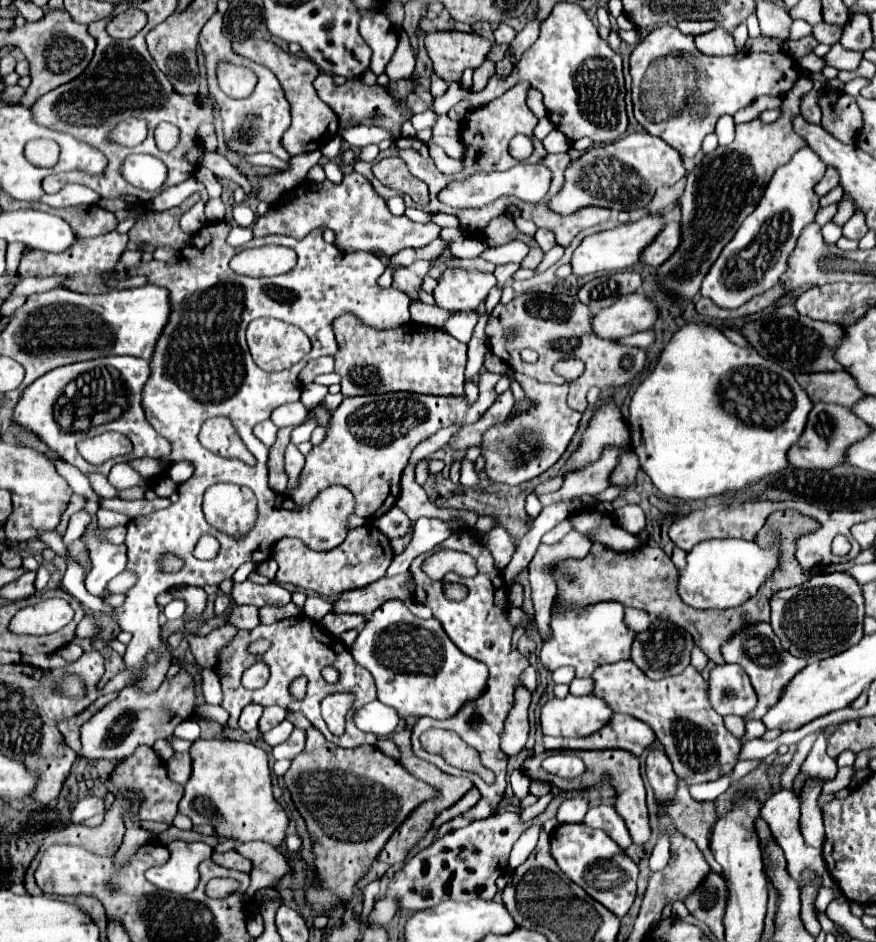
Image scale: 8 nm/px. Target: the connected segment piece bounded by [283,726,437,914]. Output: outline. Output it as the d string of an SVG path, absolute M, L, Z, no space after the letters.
M315 726L307 730L305 750L293 758L283 778L313 844L317 874L313 880L305 880L305 904L317 914L331 914L345 906L393 830L421 802L437 798L433 786L411 776L375 746L341 748L327 742Z

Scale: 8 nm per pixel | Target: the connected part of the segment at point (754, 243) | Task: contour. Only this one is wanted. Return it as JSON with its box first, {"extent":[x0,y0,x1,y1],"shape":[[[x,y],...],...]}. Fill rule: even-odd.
{"extent":[701,146,827,308],"shape":[[[809,146],[801,148],[793,154],[793,158],[779,166],[771,176],[759,204],[745,218],[733,240],[723,248],[717,262],[707,272],[701,284],[701,296],[711,298],[721,308],[739,308],[755,294],[773,288],[779,276],[787,270],[787,256],[795,248],[795,242],[809,222],[813,222],[819,210],[819,196],[813,186],[823,178],[827,166],[809,150]],[[745,260],[751,264],[747,266]]]}

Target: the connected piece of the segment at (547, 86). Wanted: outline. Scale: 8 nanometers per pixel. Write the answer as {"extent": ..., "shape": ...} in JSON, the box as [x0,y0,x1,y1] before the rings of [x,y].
{"extent":[433,4,627,142],"shape":[[[557,4],[553,8],[553,14],[549,14],[549,18],[541,24],[537,42],[521,56],[519,64],[507,78],[489,78],[489,84],[477,96],[461,90],[457,82],[449,82],[447,92],[433,100],[433,112],[439,118],[447,114],[449,108],[453,108],[461,98],[479,108],[505,94],[505,90],[509,90],[517,82],[525,80],[533,88],[543,92],[549,120],[567,138],[579,140],[587,136],[593,142],[613,142],[627,130],[625,82],[621,70],[621,56],[613,52],[609,44],[599,36],[587,14],[577,4]]]}

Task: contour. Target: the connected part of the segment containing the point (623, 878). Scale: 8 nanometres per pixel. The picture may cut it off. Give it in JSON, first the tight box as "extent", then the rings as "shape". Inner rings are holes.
{"extent":[551,824,637,918],"shape":[[[559,824],[551,832],[551,858],[577,886],[581,886],[593,900],[609,908],[615,916],[621,918],[629,912],[635,900],[637,866],[633,868],[631,864],[629,868],[625,852],[603,830],[595,830],[585,824]]]}

